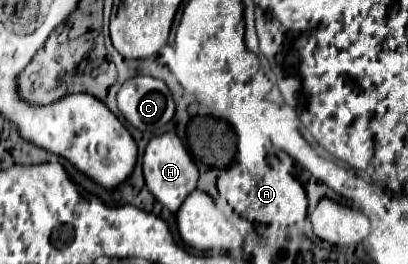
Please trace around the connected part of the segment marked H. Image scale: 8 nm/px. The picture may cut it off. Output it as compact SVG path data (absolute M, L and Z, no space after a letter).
M168 131L164 135L156 135L148 141L142 167L144 167L144 179L146 179L148 191L156 197L158 203L168 207L172 213L176 213L180 209L180 205L184 203L184 199L196 189L198 169L194 165L194 159L190 157L190 153L184 147L184 143L180 141L180 137L172 131Z

